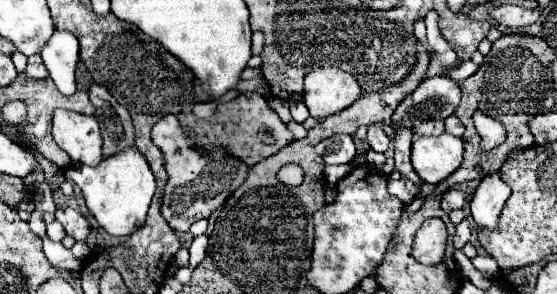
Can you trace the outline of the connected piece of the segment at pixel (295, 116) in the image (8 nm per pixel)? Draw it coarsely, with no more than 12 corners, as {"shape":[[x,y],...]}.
{"shape":[[302,102],[290,104],[294,122],[304,122],[308,118],[308,108]]}

